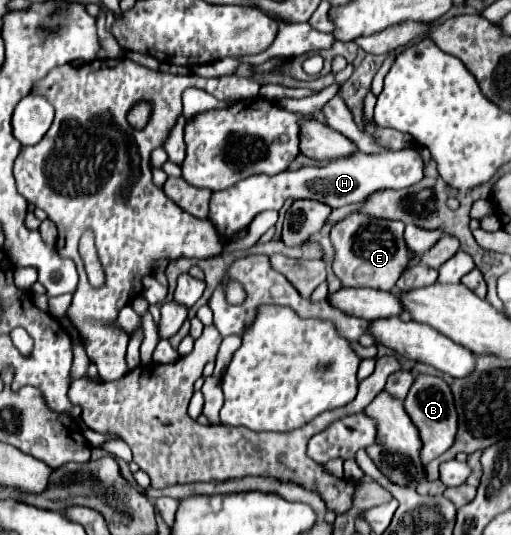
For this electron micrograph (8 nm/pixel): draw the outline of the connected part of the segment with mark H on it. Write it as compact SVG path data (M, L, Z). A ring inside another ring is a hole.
M360 150L352 152L352 156L344 156L340 160L332 160L328 166L306 166L300 170L286 170L274 176L256 174L236 182L232 188L220 190L212 194L210 200L210 220L216 226L218 234L228 240L234 232L248 228L252 218L262 210L280 210L288 198L312 198L324 202L330 208L342 208L348 204L362 202L368 194L384 188L408 188L422 180L424 160L416 150L398 150L398 152L378 152L364 154Z

